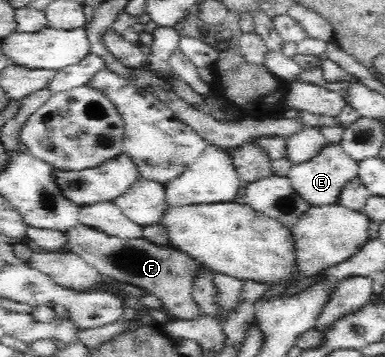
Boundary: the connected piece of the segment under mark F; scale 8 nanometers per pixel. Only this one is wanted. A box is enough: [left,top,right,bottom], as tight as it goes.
[67,225,200,321]

